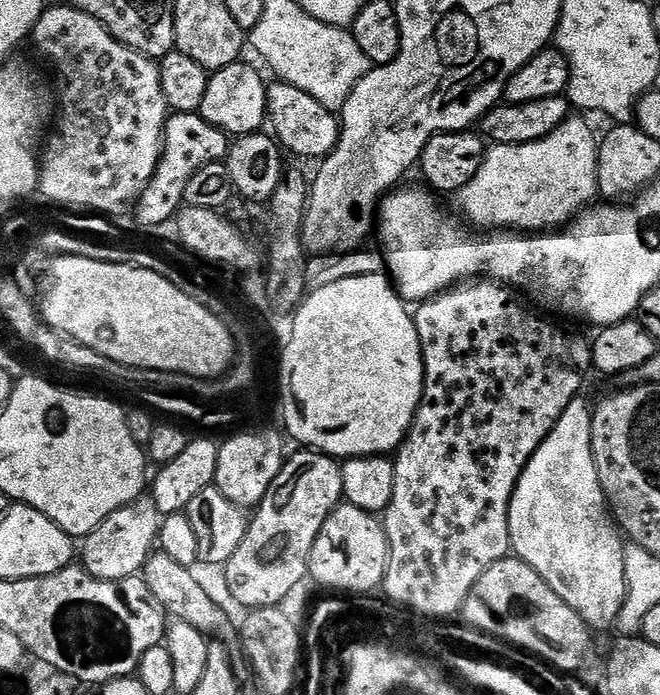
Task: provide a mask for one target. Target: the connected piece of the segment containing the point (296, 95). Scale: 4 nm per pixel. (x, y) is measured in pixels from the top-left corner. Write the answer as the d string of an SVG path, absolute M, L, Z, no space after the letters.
M281 82L268 84L267 123L270 125L271 135L282 145L283 151L288 154L293 152L296 156L329 156L340 141L340 121L337 113L322 106L322 102L318 102L305 91Z

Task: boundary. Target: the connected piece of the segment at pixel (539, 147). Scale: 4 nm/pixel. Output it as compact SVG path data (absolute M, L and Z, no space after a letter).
M580 114L569 115L558 130L538 138L538 142L518 146L492 144L484 153L478 174L458 193L463 219L469 225L477 224L480 230L556 230L579 216L598 196L598 136L583 118Z

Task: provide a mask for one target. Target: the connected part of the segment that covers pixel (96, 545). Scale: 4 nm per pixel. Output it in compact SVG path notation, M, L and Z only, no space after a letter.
M141 495L139 500L114 510L90 535L83 537L78 548L78 560L86 571L99 580L121 580L139 576L144 564L158 544L160 521L162 517L156 511L151 495Z

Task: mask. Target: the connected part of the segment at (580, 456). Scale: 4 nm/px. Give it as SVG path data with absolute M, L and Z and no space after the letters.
M577 398L566 406L562 418L550 430L550 434L538 446L534 458L520 475L518 486L510 502L511 551L527 562L542 579L584 619L593 633L604 632L615 625L628 593L626 570L624 569L624 545L622 533L608 507L598 470L594 466L592 453L592 413L584 398Z

